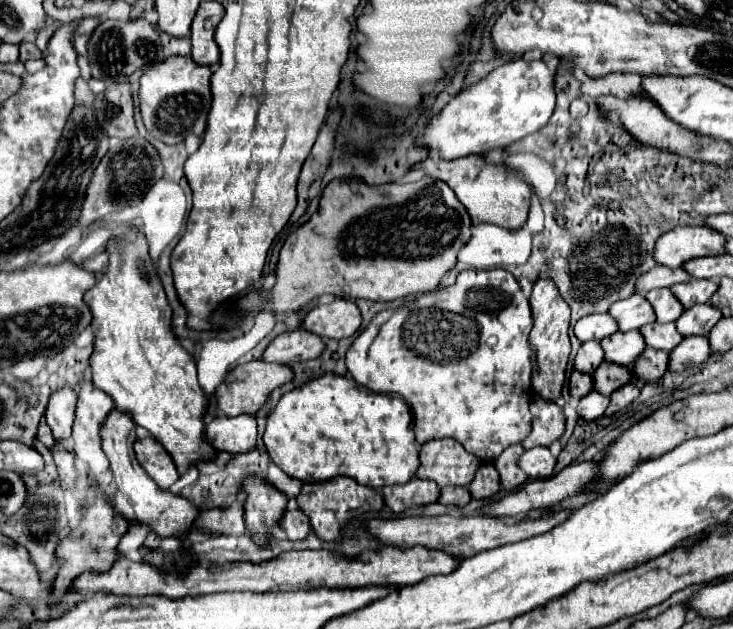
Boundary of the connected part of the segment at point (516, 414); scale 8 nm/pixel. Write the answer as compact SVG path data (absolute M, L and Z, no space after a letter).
M495 268L495 270L461 270L453 286L433 290L429 294L421 294L419 298L407 302L399 310L381 312L375 318L375 322L371 322L371 328L363 330L355 338L355 342L347 350L345 364L347 364L349 374L353 376L353 380L359 386L365 386L367 390L377 392L377 394L399 394L409 404L411 414L413 414L413 430L415 430L415 436L417 436L419 444L425 444L425 440L435 440L435 438L453 438L453 440L459 440L465 446L465 450L473 452L477 458L493 462L505 448L509 448L509 444L523 442L531 432L529 400L531 400L531 370L533 370L533 364L531 364L531 346L527 342L531 326L533 326L533 322L531 322L529 302L525 300L523 292L521 292L521 286L513 278L513 274L505 272L503 268Z

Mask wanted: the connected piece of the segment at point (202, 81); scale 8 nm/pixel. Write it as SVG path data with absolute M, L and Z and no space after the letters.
M169 56L159 64L147 66L139 86L139 108L147 132L165 144L183 142L187 134L201 136L211 108L209 78L211 68L197 64L191 56Z

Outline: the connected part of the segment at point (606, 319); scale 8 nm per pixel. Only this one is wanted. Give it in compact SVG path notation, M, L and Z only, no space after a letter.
M593 314L593 316L585 316L575 324L575 336L581 342L587 340L603 340L605 336L611 336L613 332L617 332L617 322L609 316L609 314Z

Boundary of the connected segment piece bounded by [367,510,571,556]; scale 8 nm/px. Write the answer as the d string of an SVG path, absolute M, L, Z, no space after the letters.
M545 512L539 518L509 518L509 520L493 520L493 516L437 516L437 518L395 518L395 520L371 520L367 522L369 532L389 546L427 546L445 550L453 556L475 556L477 552L491 550L503 544L511 544L517 540L525 540L529 536L537 536L541 532L549 532L557 524L565 522L571 512Z

